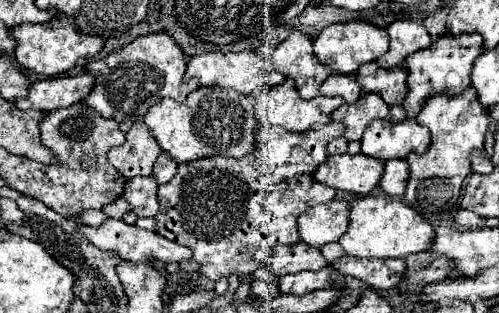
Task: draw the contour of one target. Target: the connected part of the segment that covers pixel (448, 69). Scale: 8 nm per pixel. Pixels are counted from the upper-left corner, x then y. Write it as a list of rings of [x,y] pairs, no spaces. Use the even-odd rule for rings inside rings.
[[[445,34],[439,40],[435,40],[429,48],[425,48],[423,52],[415,52],[415,56],[409,56],[405,60],[409,66],[409,76],[407,76],[409,94],[403,102],[407,110],[407,118],[415,118],[421,112],[427,98],[433,96],[435,92],[447,92],[451,96],[457,96],[467,86],[471,86],[469,74],[481,50],[483,50],[483,36],[479,34],[461,34],[461,36]]]

